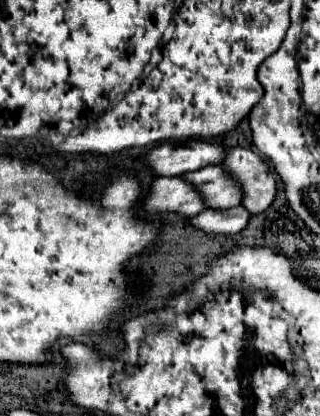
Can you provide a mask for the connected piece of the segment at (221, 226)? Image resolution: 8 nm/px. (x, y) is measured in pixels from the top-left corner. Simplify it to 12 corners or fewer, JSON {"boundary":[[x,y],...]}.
{"boundary":[[244,207],[204,209],[188,219],[206,233],[240,233],[250,213]]}

